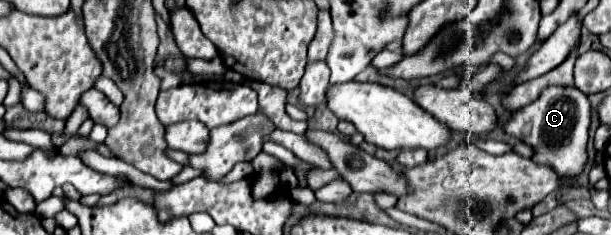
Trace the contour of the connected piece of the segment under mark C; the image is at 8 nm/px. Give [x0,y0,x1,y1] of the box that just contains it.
[503,86,591,176]

